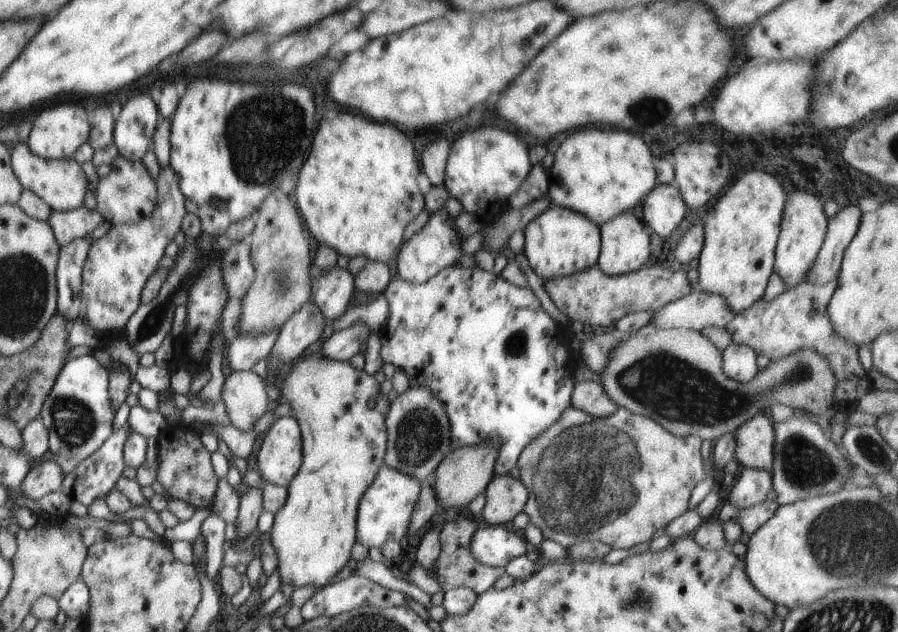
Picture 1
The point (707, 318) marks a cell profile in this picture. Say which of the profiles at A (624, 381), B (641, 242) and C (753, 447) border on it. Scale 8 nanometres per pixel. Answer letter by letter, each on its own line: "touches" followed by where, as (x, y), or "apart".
A: touches (674, 328)
B: apart
C: apart

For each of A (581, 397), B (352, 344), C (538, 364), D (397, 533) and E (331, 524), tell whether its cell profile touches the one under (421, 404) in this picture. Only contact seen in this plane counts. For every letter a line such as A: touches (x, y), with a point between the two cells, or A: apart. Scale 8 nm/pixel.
A: apart
B: apart
C: touches (443, 409)
D: touches (402, 473)
E: touches (385, 433)

